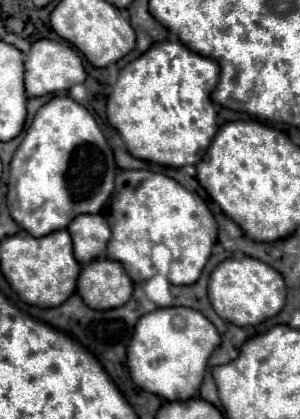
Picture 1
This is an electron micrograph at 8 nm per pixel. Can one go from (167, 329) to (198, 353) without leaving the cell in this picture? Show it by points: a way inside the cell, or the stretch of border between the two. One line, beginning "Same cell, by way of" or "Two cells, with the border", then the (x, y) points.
Same cell, by way of (182, 340)

